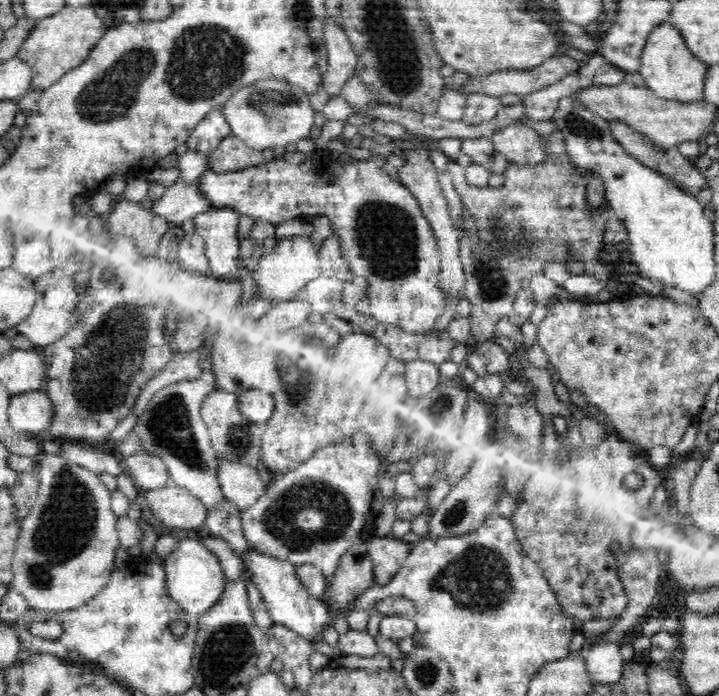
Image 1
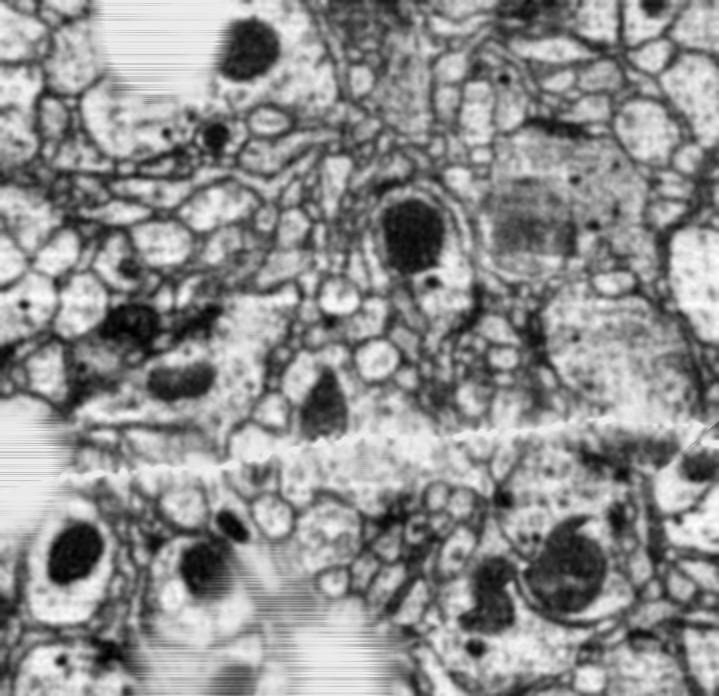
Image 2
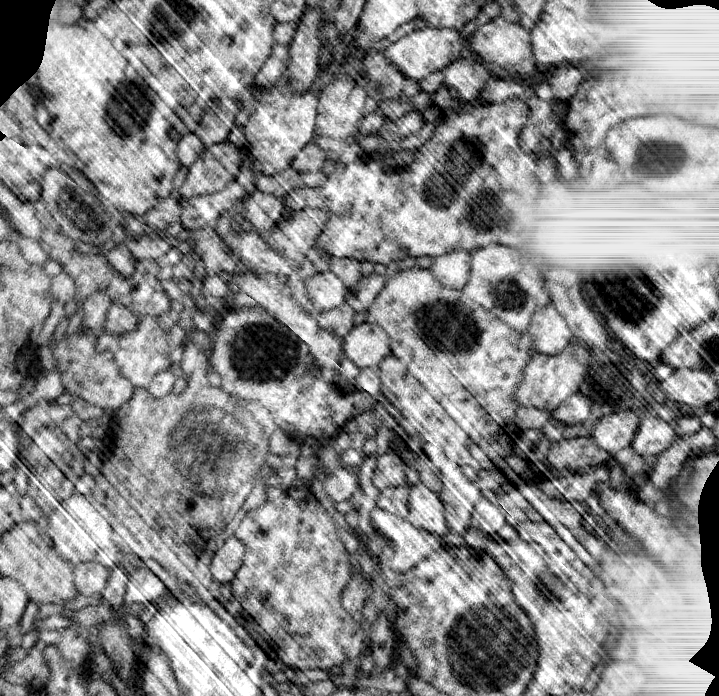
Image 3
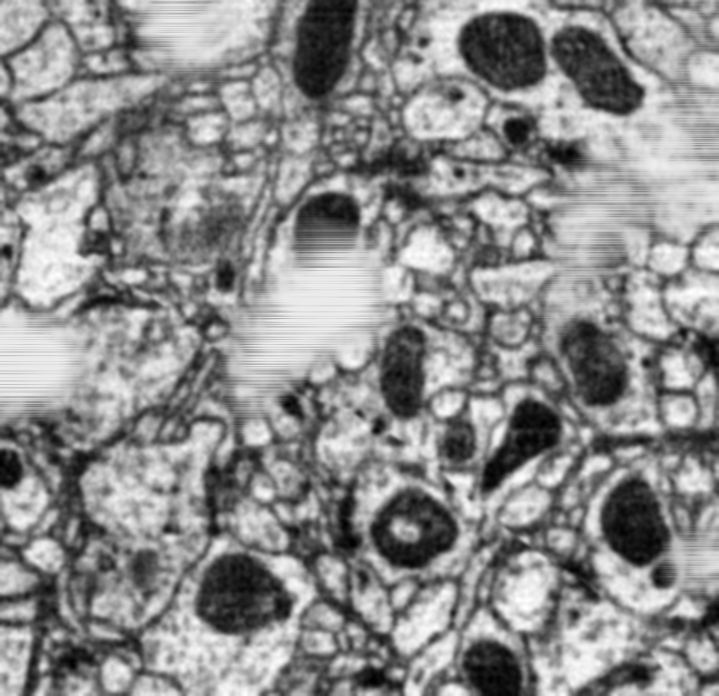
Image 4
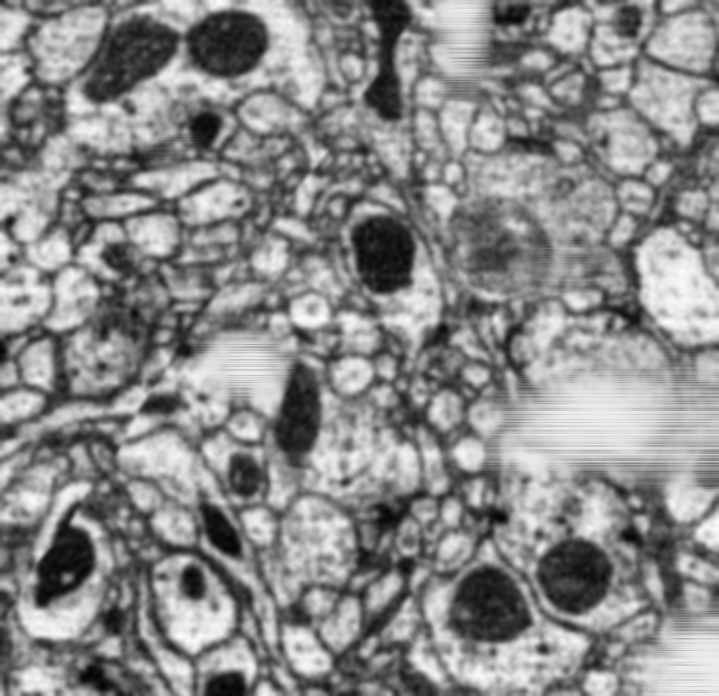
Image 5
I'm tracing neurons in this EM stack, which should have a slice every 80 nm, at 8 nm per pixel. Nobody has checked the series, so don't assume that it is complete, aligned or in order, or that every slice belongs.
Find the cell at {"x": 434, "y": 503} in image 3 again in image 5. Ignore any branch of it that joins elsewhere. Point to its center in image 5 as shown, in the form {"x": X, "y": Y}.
{"x": 469, "y": 454}

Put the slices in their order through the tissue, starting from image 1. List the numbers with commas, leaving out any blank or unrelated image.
1, 4, 5, 2, 3

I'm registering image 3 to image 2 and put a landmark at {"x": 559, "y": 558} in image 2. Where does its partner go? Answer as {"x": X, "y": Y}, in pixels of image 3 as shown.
{"x": 476, "y": 639}

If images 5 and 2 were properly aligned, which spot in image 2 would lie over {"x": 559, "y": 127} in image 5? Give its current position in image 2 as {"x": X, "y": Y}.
{"x": 585, "y": 108}

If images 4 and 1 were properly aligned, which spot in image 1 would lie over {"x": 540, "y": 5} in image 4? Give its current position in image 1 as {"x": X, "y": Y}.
{"x": 178, "y": 16}

